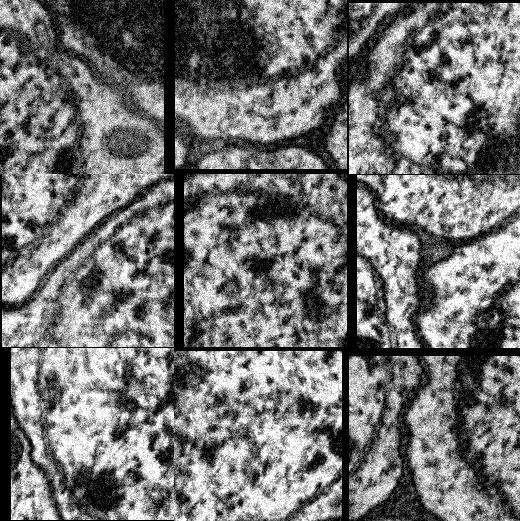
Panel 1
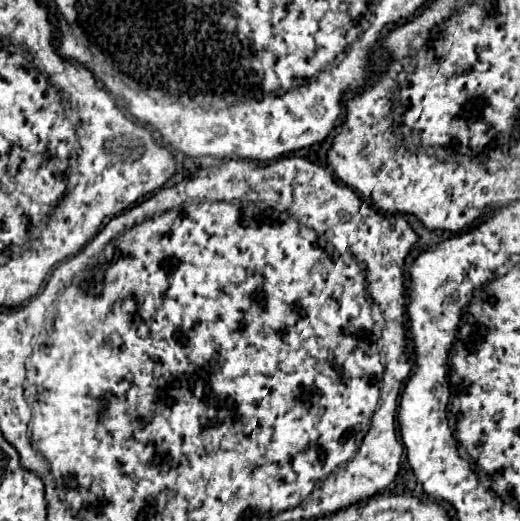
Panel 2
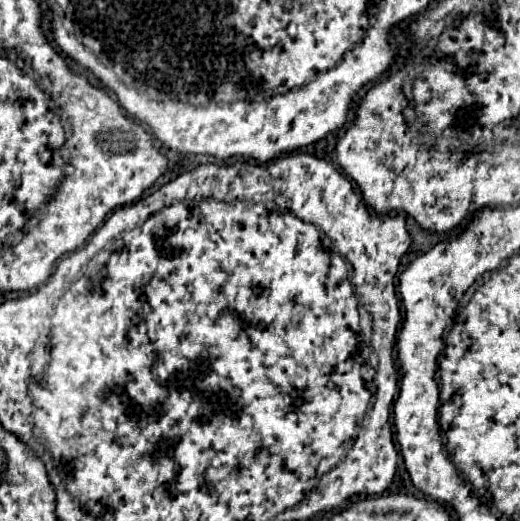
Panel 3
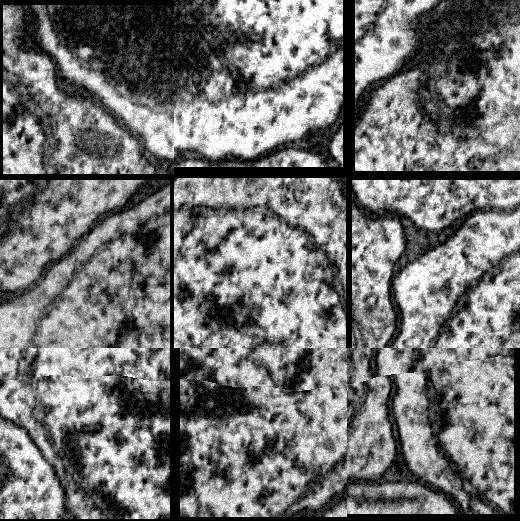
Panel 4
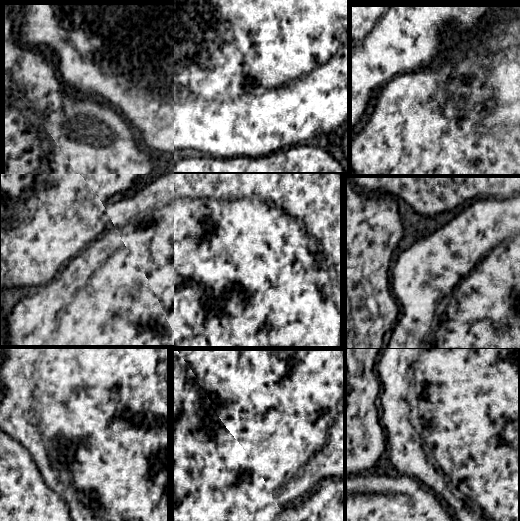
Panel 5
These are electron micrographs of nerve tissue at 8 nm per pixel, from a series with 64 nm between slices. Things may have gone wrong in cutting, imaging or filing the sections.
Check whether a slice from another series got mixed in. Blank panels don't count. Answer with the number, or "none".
none

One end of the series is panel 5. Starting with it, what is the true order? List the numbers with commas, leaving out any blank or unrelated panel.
5, 4, 3, 2, 1

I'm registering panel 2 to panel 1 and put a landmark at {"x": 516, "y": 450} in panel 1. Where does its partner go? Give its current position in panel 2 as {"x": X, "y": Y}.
{"x": 518, "y": 436}

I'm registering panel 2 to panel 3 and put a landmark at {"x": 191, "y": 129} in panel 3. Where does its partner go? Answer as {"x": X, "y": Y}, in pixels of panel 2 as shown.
{"x": 188, "y": 135}

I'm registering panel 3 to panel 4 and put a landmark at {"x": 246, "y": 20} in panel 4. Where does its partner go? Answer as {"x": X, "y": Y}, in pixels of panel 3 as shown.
{"x": 258, "y": 27}

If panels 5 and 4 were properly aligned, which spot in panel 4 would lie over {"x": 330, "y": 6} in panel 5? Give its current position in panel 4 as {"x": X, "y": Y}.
{"x": 323, "y": 10}

